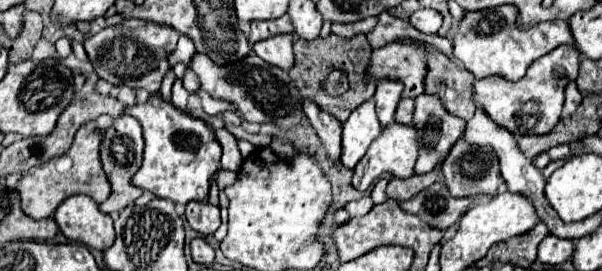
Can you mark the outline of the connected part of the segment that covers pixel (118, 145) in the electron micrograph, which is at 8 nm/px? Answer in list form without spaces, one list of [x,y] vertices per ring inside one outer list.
[[[122,115],[118,119],[114,119],[114,123],[110,125],[110,129],[104,131],[102,143],[100,143],[100,161],[102,161],[102,169],[110,181],[112,193],[110,197],[100,203],[100,211],[102,213],[116,213],[118,209],[124,209],[126,205],[130,205],[134,199],[138,199],[142,195],[142,189],[130,185],[132,175],[140,169],[142,165],[142,149],[144,149],[144,141],[142,141],[142,129],[138,125],[138,121],[130,115]]]

